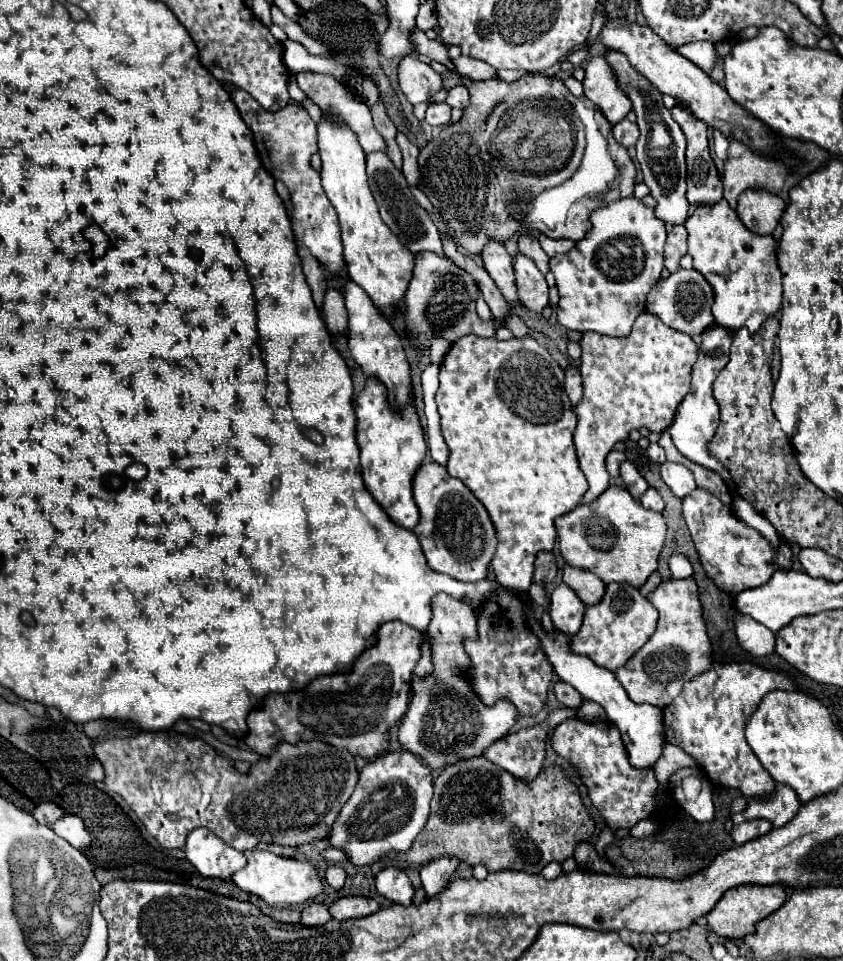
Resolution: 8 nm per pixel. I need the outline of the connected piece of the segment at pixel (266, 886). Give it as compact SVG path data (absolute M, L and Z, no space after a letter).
M246 851L248 865L232 875L232 881L246 893L258 895L272 907L298 907L308 901L316 901L324 893L324 883L310 861L278 857L268 851Z

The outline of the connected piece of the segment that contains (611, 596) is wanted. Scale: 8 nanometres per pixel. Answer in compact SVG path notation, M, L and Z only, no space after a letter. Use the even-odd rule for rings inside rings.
M608 583L606 595L598 605L586 607L582 627L576 635L572 635L572 651L590 657L594 663L616 671L622 667L654 633L658 621L658 613L652 603L640 595L640 591L626 583ZM602 647L610 653L602 653Z

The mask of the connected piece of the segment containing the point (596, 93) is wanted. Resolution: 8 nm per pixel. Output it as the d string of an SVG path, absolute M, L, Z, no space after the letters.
M594 57L586 65L586 77L582 83L584 83L584 97L602 109L610 125L622 121L626 113L632 109L630 99L616 85L616 79L604 57Z

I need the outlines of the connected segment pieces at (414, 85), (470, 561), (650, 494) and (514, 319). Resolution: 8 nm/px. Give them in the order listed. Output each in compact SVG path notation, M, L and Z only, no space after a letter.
M404 57L398 65L400 89L412 105L424 103L442 89L442 75L418 57Z
M434 461L418 467L412 479L412 489L420 511L420 521L412 531L422 545L428 565L434 571L446 573L460 581L484 579L498 539L482 503L464 483L452 479L446 469Z
M648 487L646 493L642 495L640 503L646 507L646 509L652 509L652 511L662 511L664 509L664 501L660 497L660 493L654 489L654 487Z
M510 315L508 319L506 319L506 327L514 333L514 337L524 337L524 335L528 335L528 327L526 327L526 323L518 317L518 315Z

